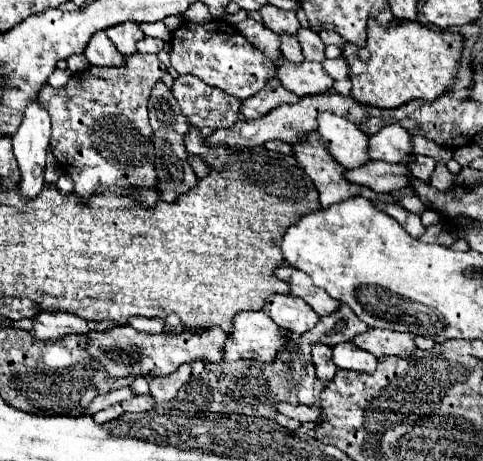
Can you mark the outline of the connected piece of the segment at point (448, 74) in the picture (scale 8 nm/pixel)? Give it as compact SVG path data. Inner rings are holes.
M369 18L367 44L363 48L343 44L341 56L349 64L349 78L353 82L351 96L355 100L377 108L397 108L415 98L431 102L449 90L461 56L461 36L447 30L435 32L411 20L395 20L389 26L381 26Z

